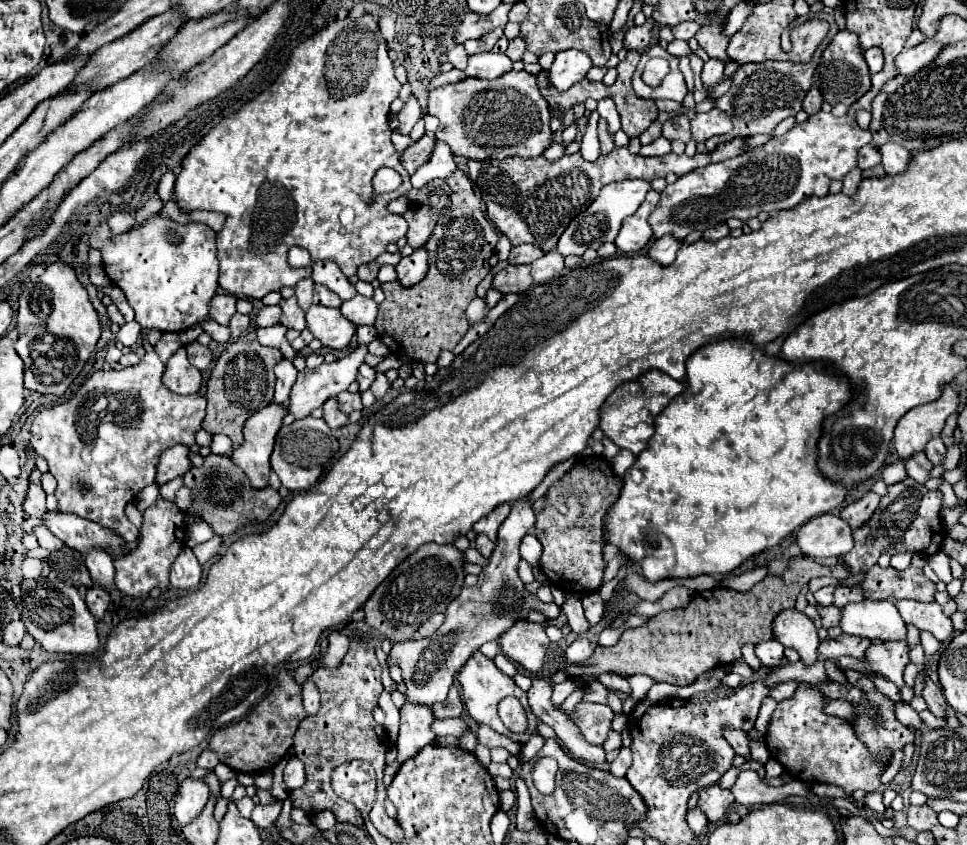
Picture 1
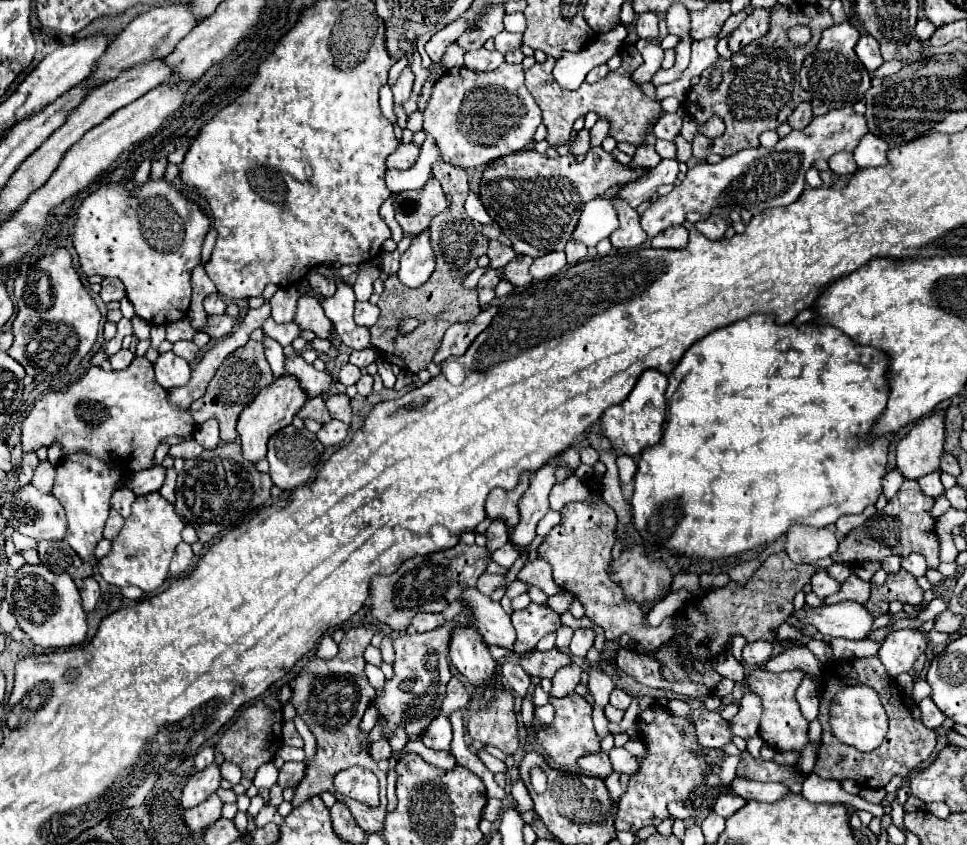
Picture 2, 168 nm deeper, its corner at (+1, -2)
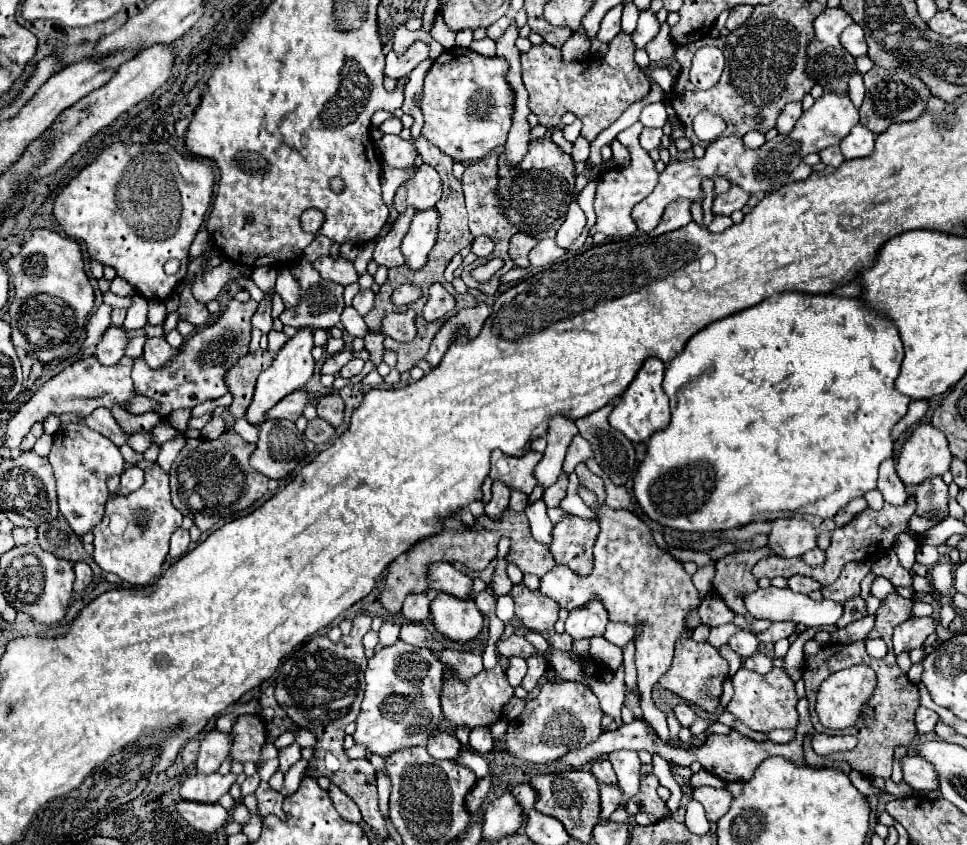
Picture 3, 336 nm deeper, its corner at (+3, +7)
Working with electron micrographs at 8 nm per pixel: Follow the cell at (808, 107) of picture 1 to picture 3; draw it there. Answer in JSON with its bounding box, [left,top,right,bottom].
[775,102,803,134]

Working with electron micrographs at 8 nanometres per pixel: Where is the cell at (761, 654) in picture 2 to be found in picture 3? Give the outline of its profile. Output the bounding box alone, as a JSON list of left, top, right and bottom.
[729,630,759,658]

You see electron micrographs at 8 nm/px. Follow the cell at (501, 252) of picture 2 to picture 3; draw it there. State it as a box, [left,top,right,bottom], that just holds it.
[471,236,491,258]

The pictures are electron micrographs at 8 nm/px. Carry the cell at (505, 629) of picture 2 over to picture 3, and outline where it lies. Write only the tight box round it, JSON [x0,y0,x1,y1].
[427,562,471,598]

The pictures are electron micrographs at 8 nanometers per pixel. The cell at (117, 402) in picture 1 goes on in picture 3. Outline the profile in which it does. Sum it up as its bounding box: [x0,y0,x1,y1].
[3,356,135,450]

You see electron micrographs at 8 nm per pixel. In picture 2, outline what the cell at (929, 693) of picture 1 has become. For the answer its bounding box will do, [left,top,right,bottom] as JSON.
[919,697,945,729]

